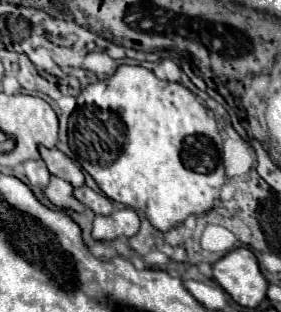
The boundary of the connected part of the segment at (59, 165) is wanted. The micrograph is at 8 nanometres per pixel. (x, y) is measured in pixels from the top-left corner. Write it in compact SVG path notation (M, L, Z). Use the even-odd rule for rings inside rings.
M39 146L39 152L41 152L41 158L43 162L47 164L47 170L67 182L71 182L71 186L83 186L85 178L83 178L83 172L73 164L71 158L67 158L61 150L57 148L51 148L47 150L45 146Z

